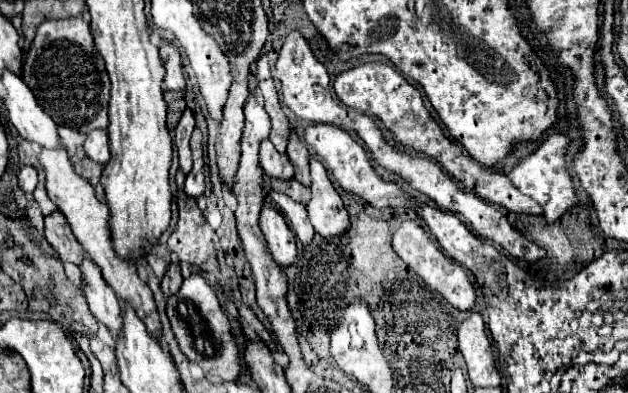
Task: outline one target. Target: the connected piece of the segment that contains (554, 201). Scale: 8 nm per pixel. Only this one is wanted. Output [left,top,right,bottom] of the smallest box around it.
[506,134,576,222]

